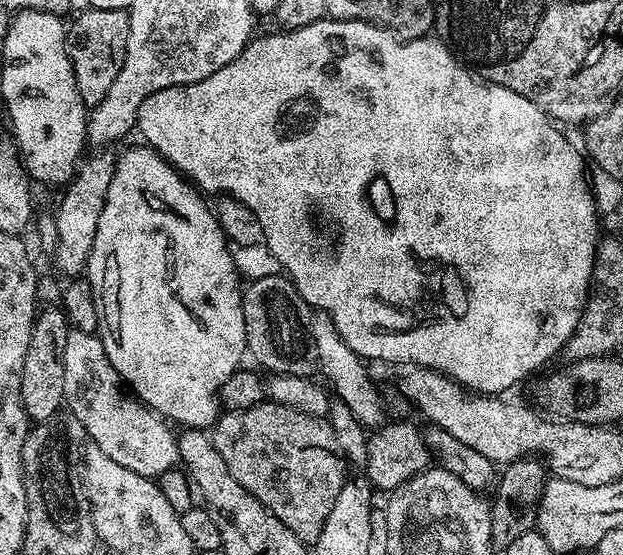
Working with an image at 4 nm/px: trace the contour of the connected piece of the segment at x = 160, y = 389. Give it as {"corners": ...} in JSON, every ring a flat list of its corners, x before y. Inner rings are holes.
{"corners":[[145,144,137,145,131,150,124,151,122,155,120,153,117,155,112,184,108,186,104,212,100,212,100,224,96,224,96,240,92,240,92,252,88,256,88,264,84,271,85,277,89,278,92,284,96,300,98,334,104,344,104,352,108,352,108,360,112,360,112,368,116,368,123,383,155,414,171,423,180,422,180,426,184,428,210,428,220,417,218,397,222,387,243,365,242,357,245,359,248,354,242,311,243,287,238,286,240,275,236,264,233,263,231,243,226,241,213,209,209,205,206,207,207,199,156,151]]}

